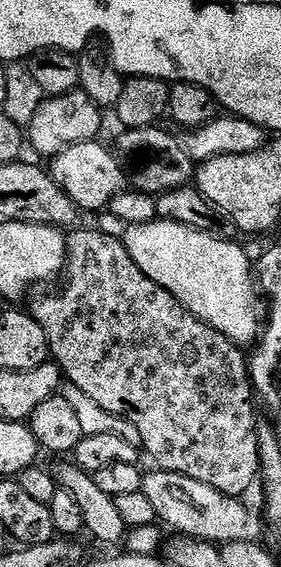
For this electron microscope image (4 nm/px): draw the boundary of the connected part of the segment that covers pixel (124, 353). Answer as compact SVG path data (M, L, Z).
M83 228L80 232L72 231L70 235L67 236L67 263L61 273L63 285L60 286L59 292L39 292L35 297L33 297L34 295L30 297L30 300L32 300L31 305L29 305L29 311L31 317L41 326L41 330L45 330L45 338L51 347L50 359L59 365L60 373L62 373L73 386L77 386L77 390L85 390L85 394L89 394L89 398L93 398L93 402L97 402L97 406L101 406L101 410L109 410L109 414L125 418L134 426L137 430L137 434L141 434L142 451L146 453L146 455L148 452L148 454L155 459L154 467L156 469L164 472L185 474L189 478L197 478L197 482L205 482L205 486L213 486L213 490L221 490L221 494L234 496L236 498L242 497L244 495L242 492L249 491L250 488L254 486L255 480L257 484L261 476L261 465L259 463L259 424L257 423L257 419L255 420L256 405L254 403L252 403L253 405L250 404L250 400L253 400L253 389L251 387L251 377L249 375L249 360L245 355L244 349L240 347L240 345L233 343L229 338L225 338L225 334L213 330L205 321L197 319L192 312L185 310L185 306L181 306L181 302L177 302L177 298L173 298L173 294L169 294L169 290L157 286L157 282L150 280L150 278L133 262L133 258L129 258L129 250L123 245L123 241L118 235L110 236L111 232L107 230L96 231L97 232L94 232L91 228Z

